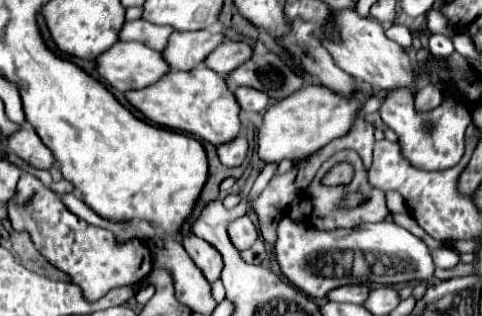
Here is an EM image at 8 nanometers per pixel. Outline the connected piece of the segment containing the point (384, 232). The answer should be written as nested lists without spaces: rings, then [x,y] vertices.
[[[285,215],[277,223],[275,251],[283,275],[297,289],[301,289],[313,299],[325,299],[325,293],[329,289],[335,289],[337,285],[367,281],[381,285],[397,285],[409,281],[429,281],[435,273],[435,263],[431,259],[429,247],[391,219],[381,223],[365,223],[345,233],[345,229],[309,229],[309,225],[297,225]]]

